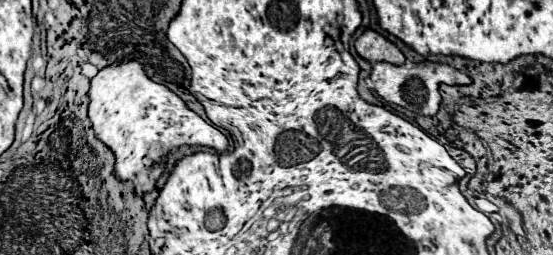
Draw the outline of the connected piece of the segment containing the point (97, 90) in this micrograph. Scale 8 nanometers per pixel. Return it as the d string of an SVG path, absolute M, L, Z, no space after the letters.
M130 56L116 66L102 68L90 80L88 98L88 120L96 138L114 152L116 178L134 178L134 192L138 196L154 190L172 148L208 146L226 152L230 146L228 136L220 128L190 110L166 84L158 84L146 76L142 64Z

